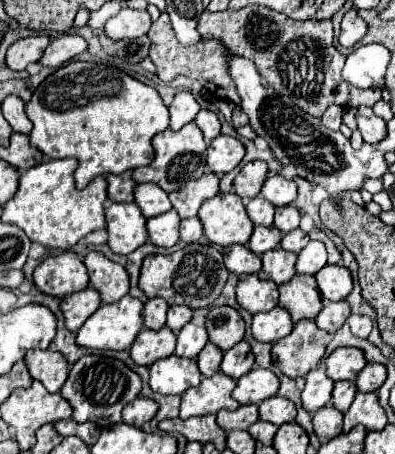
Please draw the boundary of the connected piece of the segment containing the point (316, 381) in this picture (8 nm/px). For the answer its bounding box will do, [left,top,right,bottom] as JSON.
[301,365,333,413]

